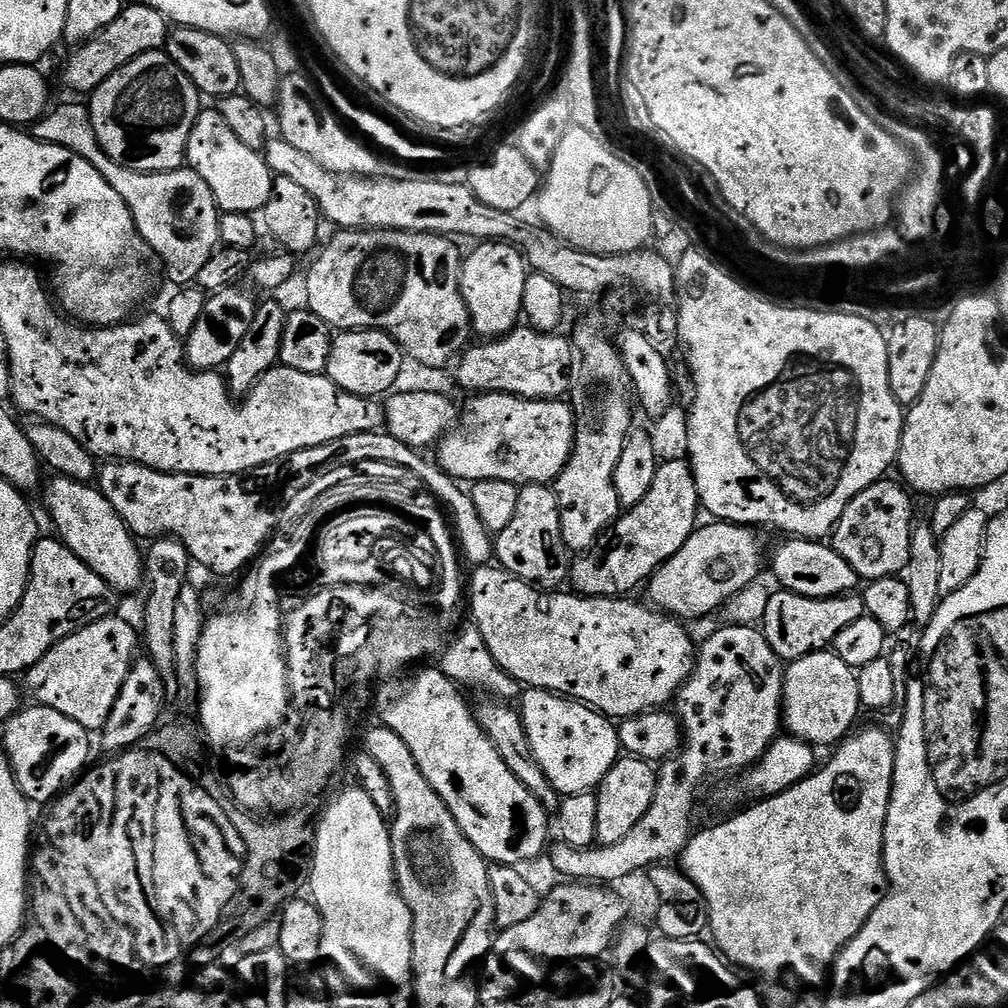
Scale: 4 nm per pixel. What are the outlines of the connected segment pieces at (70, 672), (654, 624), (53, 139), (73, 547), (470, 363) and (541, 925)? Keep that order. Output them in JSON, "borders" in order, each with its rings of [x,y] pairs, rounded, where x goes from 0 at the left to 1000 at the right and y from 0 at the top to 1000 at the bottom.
{"borders":[[[[118,609],[102,611],[84,623],[78,623],[64,635],[60,635],[50,646],[28,664],[22,671],[22,683],[33,690],[37,699],[58,704],[58,708],[65,708],[77,720],[88,724],[102,722],[109,704],[113,704],[113,696],[117,696],[117,688],[121,685],[121,677],[125,677],[125,669],[131,664],[131,656],[136,650],[137,627],[130,623]]],[[[476,562],[471,564],[468,571],[468,611],[467,614],[472,620],[472,624],[478,629],[480,640],[486,645],[486,649],[512,674],[517,680],[525,684],[538,683],[542,687],[553,690],[559,690],[565,694],[573,694],[576,698],[590,702],[591,705],[599,707],[604,712],[612,715],[619,714],[623,710],[631,710],[634,706],[645,706],[658,703],[670,695],[671,688],[680,677],[683,670],[687,668],[687,663],[690,660],[691,640],[687,639],[683,632],[683,627],[674,614],[668,613],[642,598],[630,599],[627,593],[608,593],[605,591],[580,591],[578,589],[566,589],[563,591],[560,585],[537,585],[529,580],[523,579],[521,575],[514,574],[513,571],[505,571],[499,563],[495,562]]],[[[60,103],[44,112],[41,119],[31,124],[31,134],[45,143],[60,143],[65,149],[85,157],[125,200],[135,226],[152,251],[163,261],[163,270],[175,284],[187,284],[196,276],[196,268],[208,260],[210,251],[218,242],[218,215],[214,197],[200,181],[195,171],[184,165],[172,171],[134,171],[122,167],[113,157],[106,155],[93,133],[88,104]]],[[[53,471],[52,477],[43,485],[44,500],[52,507],[52,516],[56,519],[55,531],[63,536],[64,542],[73,549],[97,573],[101,573],[123,589],[138,581],[144,574],[144,553],[135,545],[136,537],[128,528],[121,514],[105,498],[98,483],[82,476],[70,476],[64,472]]],[[[513,323],[502,333],[469,340],[460,346],[451,362],[452,377],[464,391],[501,389],[523,397],[559,394],[565,385],[563,364],[569,361],[569,342],[563,332],[556,332]]],[[[591,875],[556,876],[560,877],[554,878],[545,889],[541,888],[526,911],[514,915],[514,919],[499,922],[489,932],[488,939],[478,953],[480,972],[478,968],[474,976],[481,997],[515,989],[519,980],[535,977],[540,963],[542,968],[549,958],[595,950],[598,944],[600,947],[606,941],[621,913],[621,898],[615,892],[614,884]]]]}

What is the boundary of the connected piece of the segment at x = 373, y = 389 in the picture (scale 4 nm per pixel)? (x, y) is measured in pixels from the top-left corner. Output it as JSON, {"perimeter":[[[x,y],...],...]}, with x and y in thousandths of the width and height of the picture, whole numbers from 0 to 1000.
{"perimeter":[[[376,325],[341,327],[329,334],[323,372],[339,387],[352,393],[377,395],[394,384],[393,376],[403,362],[401,346],[389,333]]]}

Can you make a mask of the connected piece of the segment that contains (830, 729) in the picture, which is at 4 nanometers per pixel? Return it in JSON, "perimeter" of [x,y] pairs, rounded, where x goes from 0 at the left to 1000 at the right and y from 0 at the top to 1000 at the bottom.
{"perimeter":[[[825,645],[785,656],[778,668],[776,714],[781,725],[807,740],[832,739],[846,725],[845,717],[855,706],[849,673],[847,664],[839,661],[839,657],[835,657],[835,653],[831,653]]]}

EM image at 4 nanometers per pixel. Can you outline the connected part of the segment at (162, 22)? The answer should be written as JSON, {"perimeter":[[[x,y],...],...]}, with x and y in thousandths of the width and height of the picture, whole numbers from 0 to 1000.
{"perimeter":[[[131,2],[124,7],[122,12],[98,32],[96,36],[78,45],[75,52],[67,60],[63,67],[63,79],[75,91],[90,93],[109,73],[113,73],[121,65],[125,65],[133,58],[137,58],[146,52],[160,51],[166,45],[169,35],[168,21],[163,15],[149,6],[141,6],[137,2]]]}

